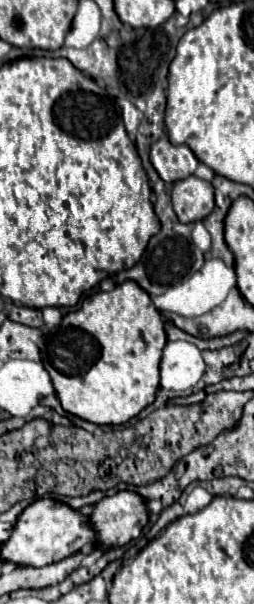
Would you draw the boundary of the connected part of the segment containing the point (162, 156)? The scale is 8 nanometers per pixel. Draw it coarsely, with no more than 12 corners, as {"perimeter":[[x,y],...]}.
{"perimeter":[[166,135],[150,161],[166,183],[190,177],[200,165],[186,145]]}

